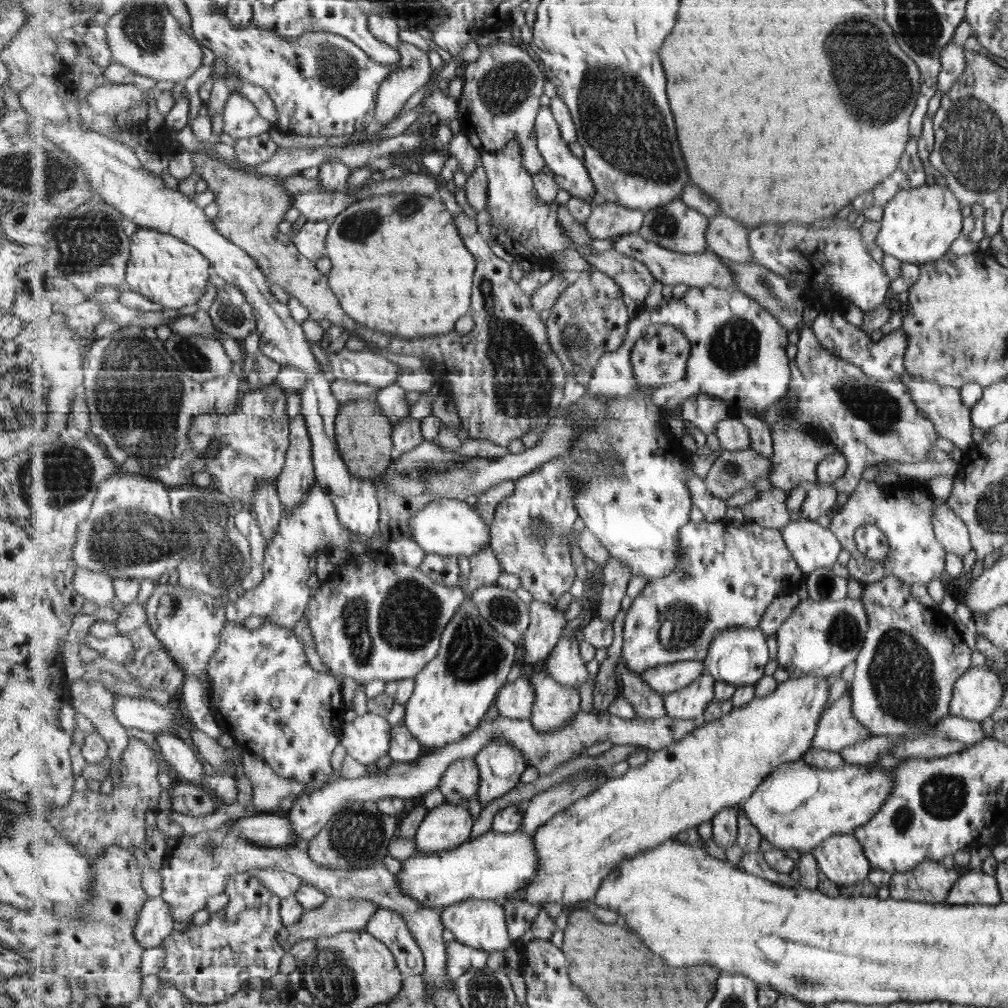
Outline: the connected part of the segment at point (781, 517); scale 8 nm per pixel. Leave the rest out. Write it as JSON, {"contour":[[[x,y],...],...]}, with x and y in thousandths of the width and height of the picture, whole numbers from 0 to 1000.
{"contour":[[[767,484],[754,488],[747,498],[734,502],[741,520],[752,519],[761,524],[778,525],[785,518],[782,491],[777,485]]]}

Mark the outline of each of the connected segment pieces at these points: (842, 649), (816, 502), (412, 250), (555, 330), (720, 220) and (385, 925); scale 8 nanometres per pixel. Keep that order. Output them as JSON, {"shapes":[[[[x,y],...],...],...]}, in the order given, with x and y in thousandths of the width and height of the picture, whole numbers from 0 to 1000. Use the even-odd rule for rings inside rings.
{"shapes":[[[[801,592],[770,627],[772,657],[783,667],[784,673],[834,671],[836,665],[851,654],[862,625],[858,598],[852,594],[822,594],[814,597]]],[[[809,478],[801,484],[802,491],[796,500],[797,514],[809,517],[813,512],[818,512],[830,500],[831,486],[824,480]]],[[[392,190],[388,194],[372,194],[372,196],[355,198],[334,214],[327,223],[323,236],[323,254],[329,260],[329,266],[324,273],[326,283],[337,299],[340,309],[350,315],[356,323],[364,323],[364,325],[374,327],[379,331],[384,329],[386,332],[402,333],[407,336],[420,335],[422,332],[439,333],[447,331],[453,317],[459,315],[463,310],[466,311],[473,257],[468,250],[465,250],[463,243],[460,241],[449,212],[443,208],[443,204],[434,194],[427,195],[416,191]]],[[[592,268],[578,269],[546,308],[545,338],[563,370],[590,369],[600,350],[610,349],[620,338],[624,324],[619,291],[608,276]]],[[[718,211],[704,216],[702,248],[729,261],[749,262],[744,243],[744,225]]],[[[377,901],[368,910],[362,923],[385,937],[402,969],[420,967],[423,964],[421,944],[397,905]]]]}

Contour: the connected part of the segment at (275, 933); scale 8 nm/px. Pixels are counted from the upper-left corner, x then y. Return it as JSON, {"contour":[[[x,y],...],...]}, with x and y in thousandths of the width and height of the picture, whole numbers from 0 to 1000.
{"contour":[[[249,864],[228,868],[230,870],[223,880],[227,897],[221,903],[209,906],[207,914],[202,918],[189,918],[183,925],[172,922],[172,927],[158,937],[159,940],[164,940],[164,958],[156,966],[158,977],[172,975],[193,995],[215,996],[243,982],[249,970],[271,970],[277,964],[277,958],[286,941],[277,934],[277,925],[283,919],[279,911],[281,891],[265,882]]]}

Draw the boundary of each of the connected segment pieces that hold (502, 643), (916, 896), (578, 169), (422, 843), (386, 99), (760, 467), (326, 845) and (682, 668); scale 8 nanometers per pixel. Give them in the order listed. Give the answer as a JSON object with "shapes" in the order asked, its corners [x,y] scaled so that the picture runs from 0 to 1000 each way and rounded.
{"shapes":[[[[467,587],[456,605],[452,607],[447,618],[438,630],[438,640],[432,654],[413,671],[411,688],[402,700],[401,715],[406,724],[418,735],[423,747],[441,742],[443,738],[453,737],[475,720],[489,696],[493,688],[507,669],[509,658],[515,653],[515,640],[499,631],[478,609],[473,598],[467,594]]],[[[917,854],[898,865],[883,868],[882,890],[911,896],[936,896],[949,874],[947,863],[938,863],[934,855]]],[[[546,105],[538,106],[535,110],[531,120],[531,129],[537,153],[541,158],[541,164],[544,165],[549,172],[548,178],[552,181],[553,185],[555,185],[556,188],[563,189],[566,194],[574,195],[584,200],[586,196],[588,196],[588,190],[590,190],[590,194],[594,194],[583,167],[579,164],[579,160],[576,159],[576,157],[572,157],[572,155],[564,149],[564,141],[558,136],[555,122],[550,116]]],[[[439,797],[420,813],[412,831],[413,841],[431,847],[456,840],[466,833],[470,815],[461,797]]],[[[398,41],[394,49],[398,55],[396,67],[378,82],[370,124],[388,121],[400,109],[402,101],[429,81],[433,72],[428,67],[425,52],[402,41]]],[[[747,443],[730,447],[716,445],[699,475],[711,494],[721,496],[737,484],[749,482],[752,476],[763,475],[767,463],[767,452],[760,453]]],[[[375,796],[346,798],[324,815],[322,823],[314,827],[303,842],[318,859],[347,864],[368,861],[384,849],[384,841],[398,815],[399,812],[390,812],[378,806]]],[[[676,656],[638,666],[635,671],[644,681],[659,690],[684,681],[700,667],[698,656]]]]}

